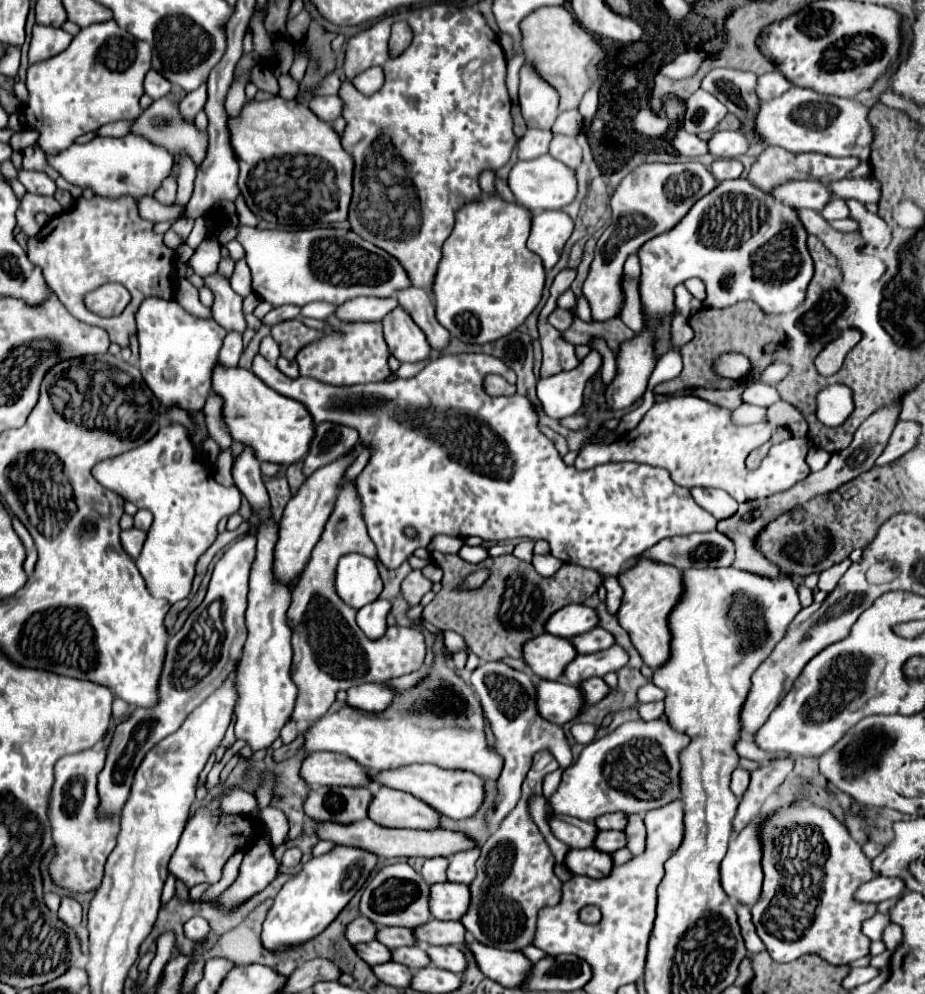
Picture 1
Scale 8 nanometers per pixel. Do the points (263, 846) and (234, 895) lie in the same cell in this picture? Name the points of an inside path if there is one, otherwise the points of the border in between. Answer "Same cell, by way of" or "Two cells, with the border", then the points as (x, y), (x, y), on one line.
Same cell, by way of (247, 869)

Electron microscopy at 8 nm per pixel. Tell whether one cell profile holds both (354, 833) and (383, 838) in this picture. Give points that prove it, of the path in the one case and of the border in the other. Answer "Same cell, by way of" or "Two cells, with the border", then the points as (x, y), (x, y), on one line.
Same cell, by way of (368, 839)

